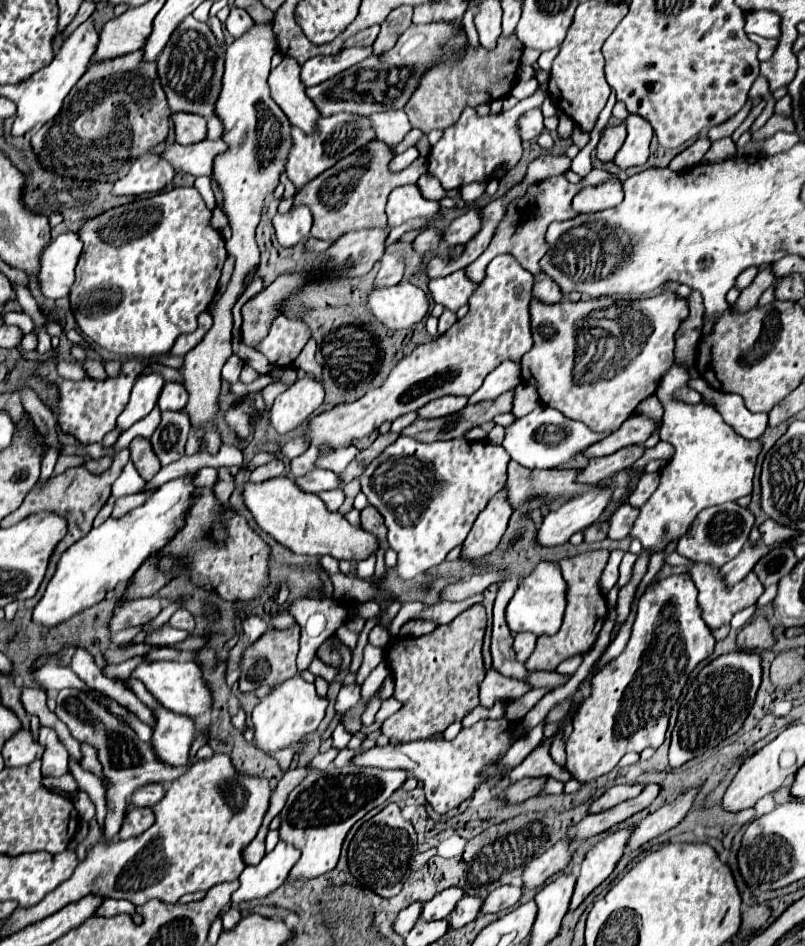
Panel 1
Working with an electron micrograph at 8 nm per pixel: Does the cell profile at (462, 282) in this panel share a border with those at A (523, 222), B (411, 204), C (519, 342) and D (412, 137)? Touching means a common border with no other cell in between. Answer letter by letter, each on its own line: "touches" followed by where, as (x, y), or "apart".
A: touches (468, 279)
B: apart
C: touches (471, 293)
D: apart

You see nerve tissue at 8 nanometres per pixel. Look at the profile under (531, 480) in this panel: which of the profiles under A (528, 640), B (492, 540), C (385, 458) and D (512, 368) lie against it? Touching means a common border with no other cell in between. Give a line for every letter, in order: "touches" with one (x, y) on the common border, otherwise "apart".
A: apart
B: touches (508, 499)
C: touches (507, 474)
D: apart

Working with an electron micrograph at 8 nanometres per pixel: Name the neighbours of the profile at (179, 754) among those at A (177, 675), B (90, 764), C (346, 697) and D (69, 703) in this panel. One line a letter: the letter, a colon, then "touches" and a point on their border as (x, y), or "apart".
A: touches (176, 712)
B: apart
C: apart
D: touches (164, 763)

